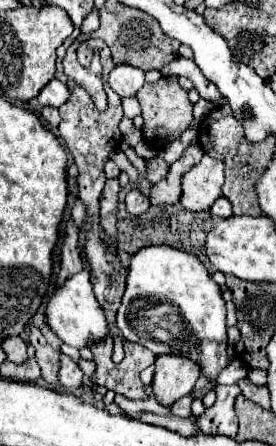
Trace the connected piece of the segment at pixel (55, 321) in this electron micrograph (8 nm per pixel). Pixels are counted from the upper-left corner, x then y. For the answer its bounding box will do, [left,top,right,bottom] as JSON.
[45,267,107,349]

